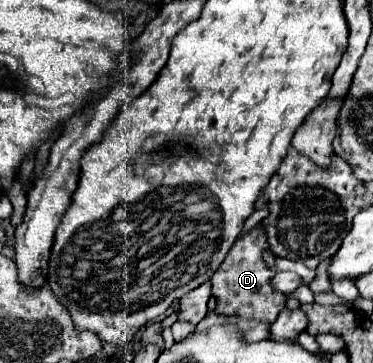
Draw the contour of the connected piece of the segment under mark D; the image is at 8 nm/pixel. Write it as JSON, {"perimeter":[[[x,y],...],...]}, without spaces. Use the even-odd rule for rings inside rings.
{"perimeter":[[[256,224],[250,232],[246,232],[242,238],[236,240],[232,250],[228,252],[226,260],[220,264],[218,272],[212,276],[212,294],[218,300],[216,310],[226,316],[242,316],[242,318],[256,318],[256,320],[266,320],[272,322],[276,316],[282,312],[286,306],[286,296],[264,296],[270,292],[278,292],[272,288],[270,280],[274,278],[274,270],[268,268],[264,262],[264,252],[268,248],[268,240],[264,236],[264,226]]]}

